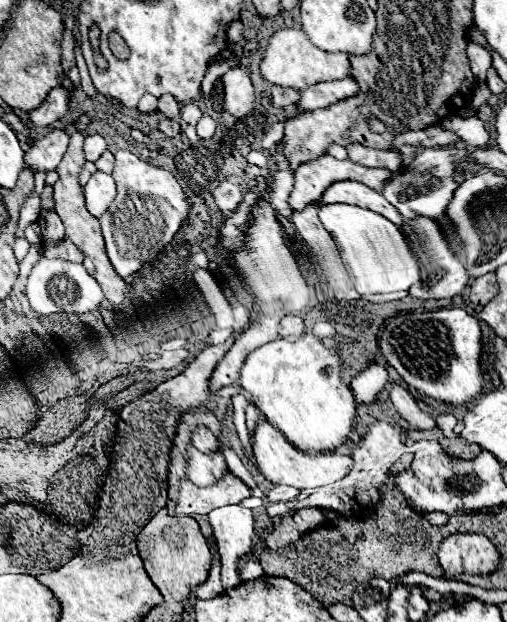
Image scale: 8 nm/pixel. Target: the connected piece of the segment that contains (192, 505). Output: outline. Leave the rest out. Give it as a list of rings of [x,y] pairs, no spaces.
[[[226,472],[216,484],[200,488],[190,480],[184,480],[180,486],[180,498],[176,504],[178,516],[194,516],[194,514],[210,514],[214,508],[240,504],[242,500],[252,496],[252,488],[248,488],[240,478],[232,472]]]

